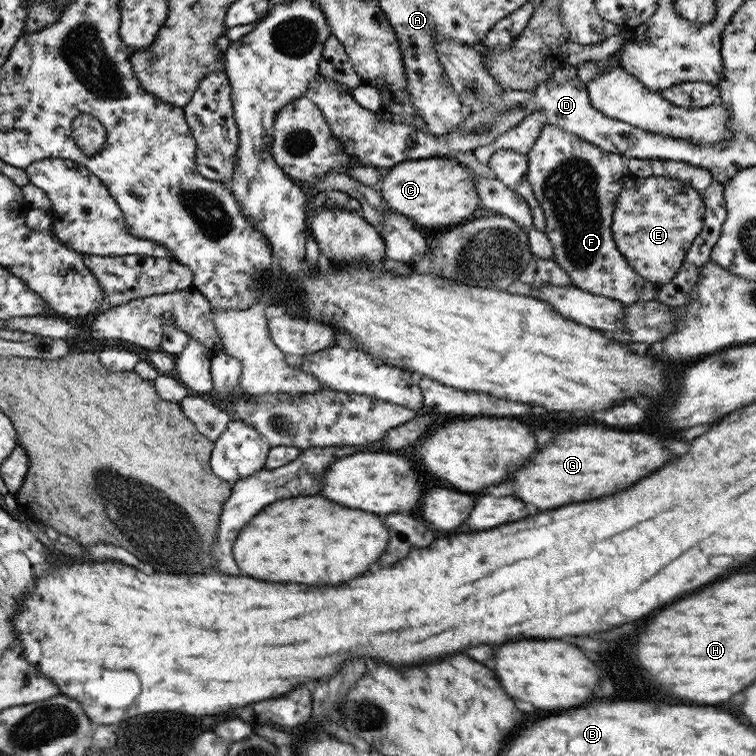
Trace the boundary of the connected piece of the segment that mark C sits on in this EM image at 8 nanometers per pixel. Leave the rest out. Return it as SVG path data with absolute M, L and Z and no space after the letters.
M434 157L420 161L405 161L384 171L378 191L384 202L398 214L407 216L413 223L438 229L462 222L470 214L480 210L480 202L473 173L466 172L453 158Z

